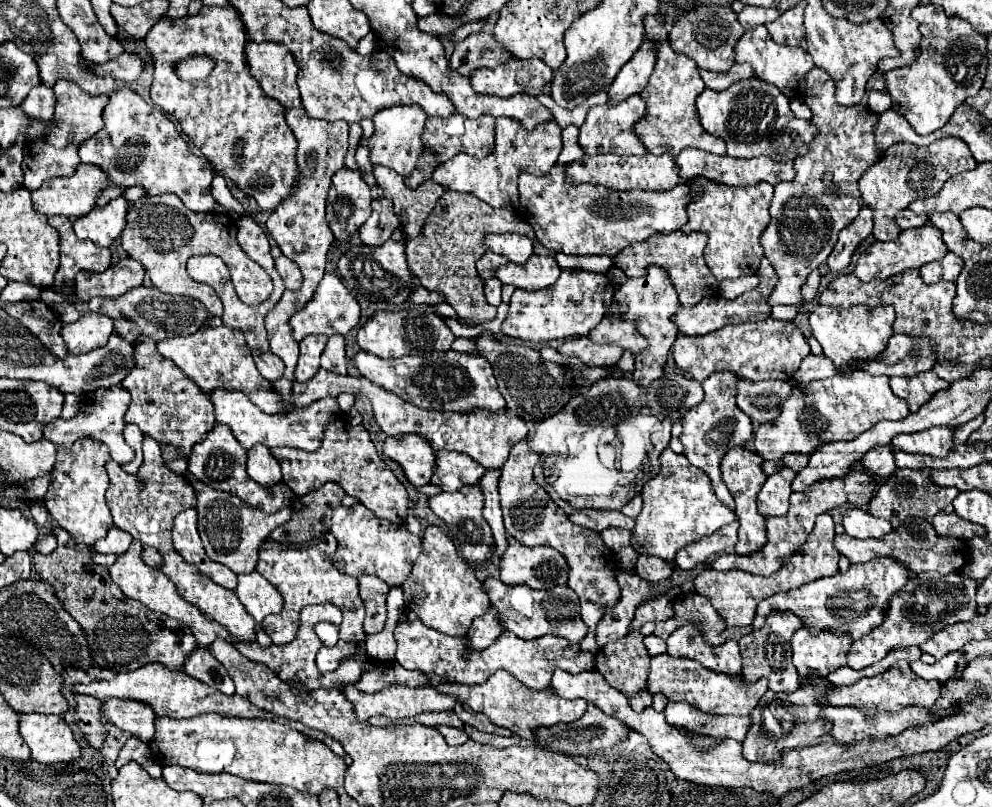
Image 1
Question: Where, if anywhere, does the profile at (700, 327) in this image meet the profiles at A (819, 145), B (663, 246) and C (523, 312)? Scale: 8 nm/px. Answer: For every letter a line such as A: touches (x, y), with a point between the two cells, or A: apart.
A: touches (776, 279)
B: touches (699, 302)
C: apart

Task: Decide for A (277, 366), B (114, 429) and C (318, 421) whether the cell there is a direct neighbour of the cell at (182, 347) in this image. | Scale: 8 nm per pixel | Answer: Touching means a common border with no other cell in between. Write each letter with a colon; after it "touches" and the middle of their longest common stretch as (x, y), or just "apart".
A: touches (258, 369)
B: apart
C: touches (247, 397)

